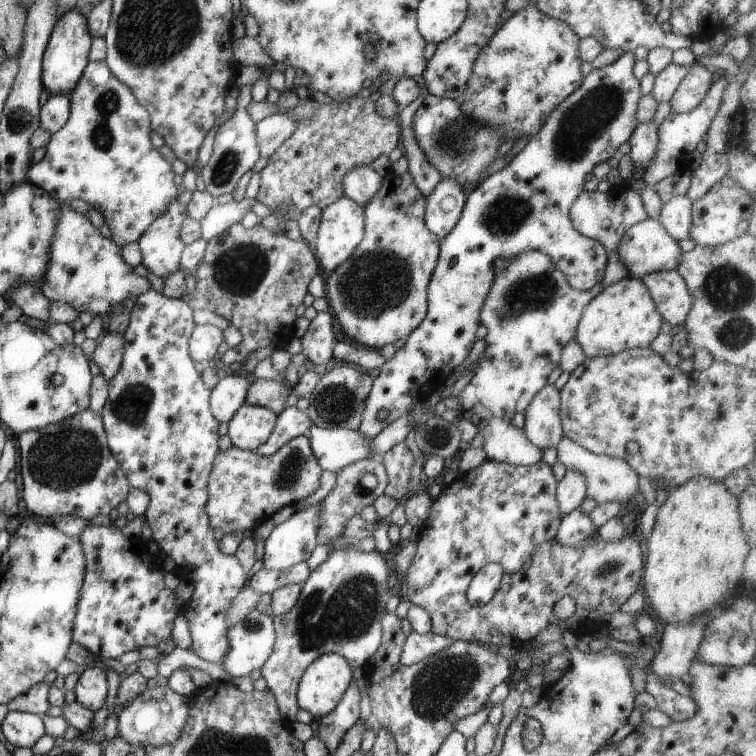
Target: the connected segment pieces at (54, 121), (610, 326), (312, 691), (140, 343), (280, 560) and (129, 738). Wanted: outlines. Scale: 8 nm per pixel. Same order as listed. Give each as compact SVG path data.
M52 93L47 96L40 110L40 127L54 135L68 122L71 112L71 96L68 93Z
M632 275L609 285L584 308L575 340L586 357L606 357L645 348L658 337L663 317L639 278Z
M325 653L316 658L304 672L297 686L299 709L305 709L316 720L329 714L342 700L353 680L353 669L350 662L339 653Z
M151 287L136 298L130 314L130 323L123 334L123 362L120 371L109 381L109 396L100 413L108 448L126 474L129 486L149 495L150 503L144 516L152 528L152 540L158 542L159 551L169 559L170 566L192 568L192 583L196 589L184 610L193 639L191 649L203 660L219 662L229 648L225 615L232 598L249 581L239 559L235 555L220 552L219 542L214 538L214 530L206 515L205 507L209 498L207 483L212 462L219 452L218 441L221 436L218 434L219 423L211 412L211 391L196 372L189 354L189 337L196 326L193 309L181 299L167 298Z
M321 503L305 510L294 512L292 516L276 526L264 541L264 567L273 570L290 569L303 561L308 561L317 548L319 515Z
M156 686L138 694L119 715L119 736L128 745L160 747L173 744L180 737L189 716L188 698L176 694L169 686Z

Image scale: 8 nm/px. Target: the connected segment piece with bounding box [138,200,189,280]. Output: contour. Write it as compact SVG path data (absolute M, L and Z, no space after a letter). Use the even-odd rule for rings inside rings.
M177 202L154 220L138 240L142 265L165 280L179 270L180 257L185 246L179 238L181 225L189 218L187 208Z

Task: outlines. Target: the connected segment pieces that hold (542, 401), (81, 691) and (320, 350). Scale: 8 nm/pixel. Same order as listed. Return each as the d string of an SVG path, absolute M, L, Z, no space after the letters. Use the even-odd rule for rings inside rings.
M546 384L525 409L525 437L540 451L557 447L563 438L558 388Z
M96 666L88 668L80 675L74 688L76 701L92 711L98 711L104 706L108 695L108 678L105 668Z
M318 312L304 337L302 353L317 365L331 366L334 363L333 349L337 344L334 334L334 316L327 312Z

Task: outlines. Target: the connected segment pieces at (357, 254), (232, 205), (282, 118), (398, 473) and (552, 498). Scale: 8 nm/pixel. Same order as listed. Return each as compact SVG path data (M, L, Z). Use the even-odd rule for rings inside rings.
M408 171L403 175L396 174L383 178L383 182L379 190L374 194L373 198L370 200L370 203L364 207L365 234L363 240L354 250L351 258L348 261L341 263L340 266L338 266L336 270L332 272L332 276L330 276L328 280L328 294L326 299L328 300L329 305L332 306L332 310L334 310L338 316L338 320L340 321L340 324L342 325L342 328L346 334L348 334L352 340L357 341L360 345L380 350L382 346L386 344L395 343L403 336L409 336L422 323L424 316L427 314L428 284L430 283L432 274L437 266L440 243L438 238L426 227L426 206L426 198L424 198L424 196L417 190L416 186L414 186Z
M243 199L240 202L233 201L228 204L215 203L212 209L200 220L201 238L210 241L222 234L230 226L237 224L243 216L251 210L255 199Z
M275 113L255 124L259 156L272 157L278 148L295 134L296 122L288 115Z
M406 440L388 450L380 460L387 473L387 486L383 494L398 502L404 501L404 496L408 494L407 485L411 480L410 472L415 464L415 458Z
M487 459L475 470L459 474L451 484L447 487L443 487L441 494L437 498L434 498L428 519L421 527L421 534L417 543L413 545L416 549L415 556L410 567L406 570L405 575L406 586L408 587L408 590L406 590L408 600L410 603L419 605L428 612L433 625L431 631L433 635L449 637L452 641L481 642L491 648L499 648L500 646L508 645L524 651L524 649L526 649L526 643L534 639L542 630L545 630L551 625L574 632L577 636L587 632L592 635L596 627L602 625L599 623L602 623L601 617L605 613L620 611L622 605L638 590L638 585L641 584L640 581L643 578L642 568L644 568L644 558L642 558L642 550L640 549L639 540L636 535L626 533L620 542L606 543L601 540L596 531L580 549L565 548L556 542L555 535L562 518L557 508L556 494L558 484L559 482L554 477L552 468L543 460L536 462L534 465L512 465L504 463L503 461ZM489 563L499 563L503 567L504 577L501 586L492 600L480 605L473 605L467 597L467 589L474 579L474 576ZM566 596L570 596L575 600L574 612L568 619L558 619L554 615L554 606L556 602L559 602Z

